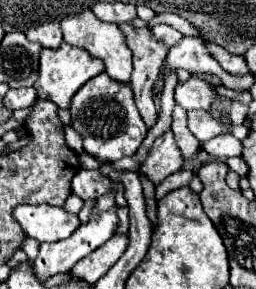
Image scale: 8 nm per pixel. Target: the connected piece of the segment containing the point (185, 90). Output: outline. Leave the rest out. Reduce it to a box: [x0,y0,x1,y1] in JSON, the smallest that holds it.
[174,76,216,110]

